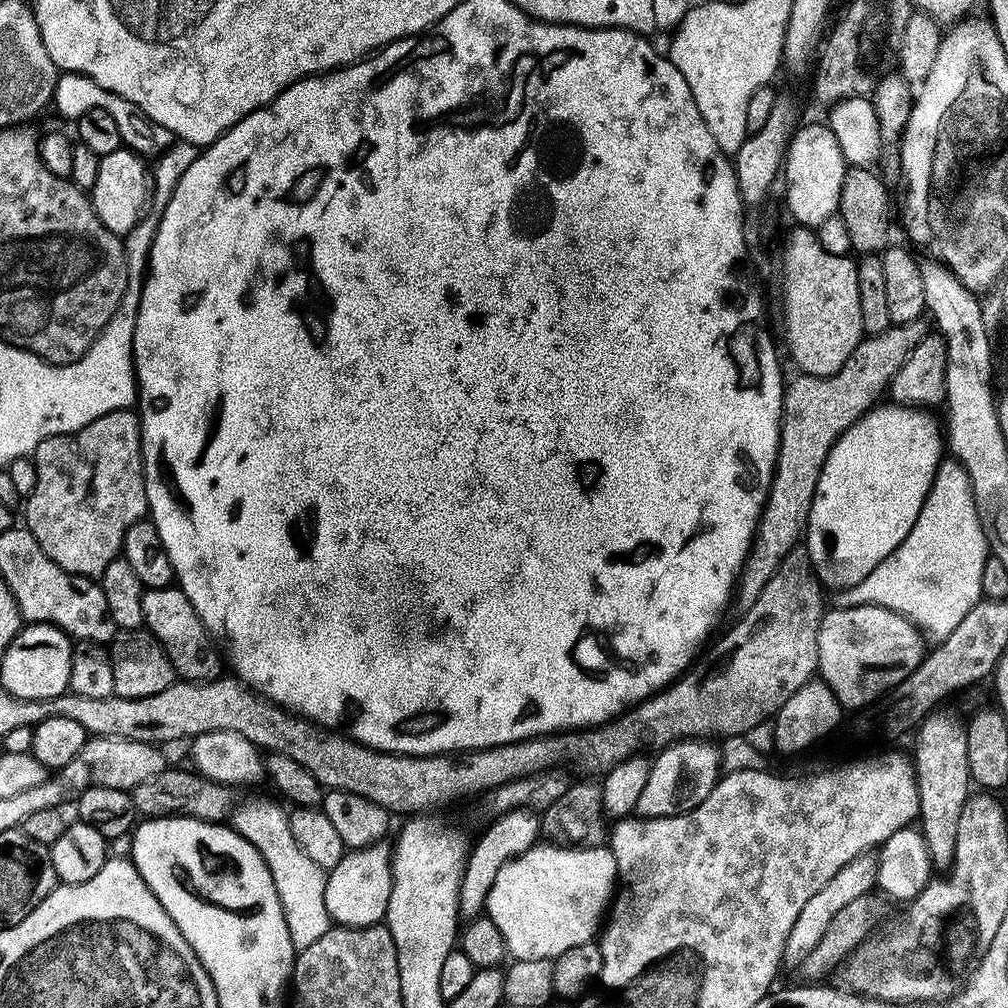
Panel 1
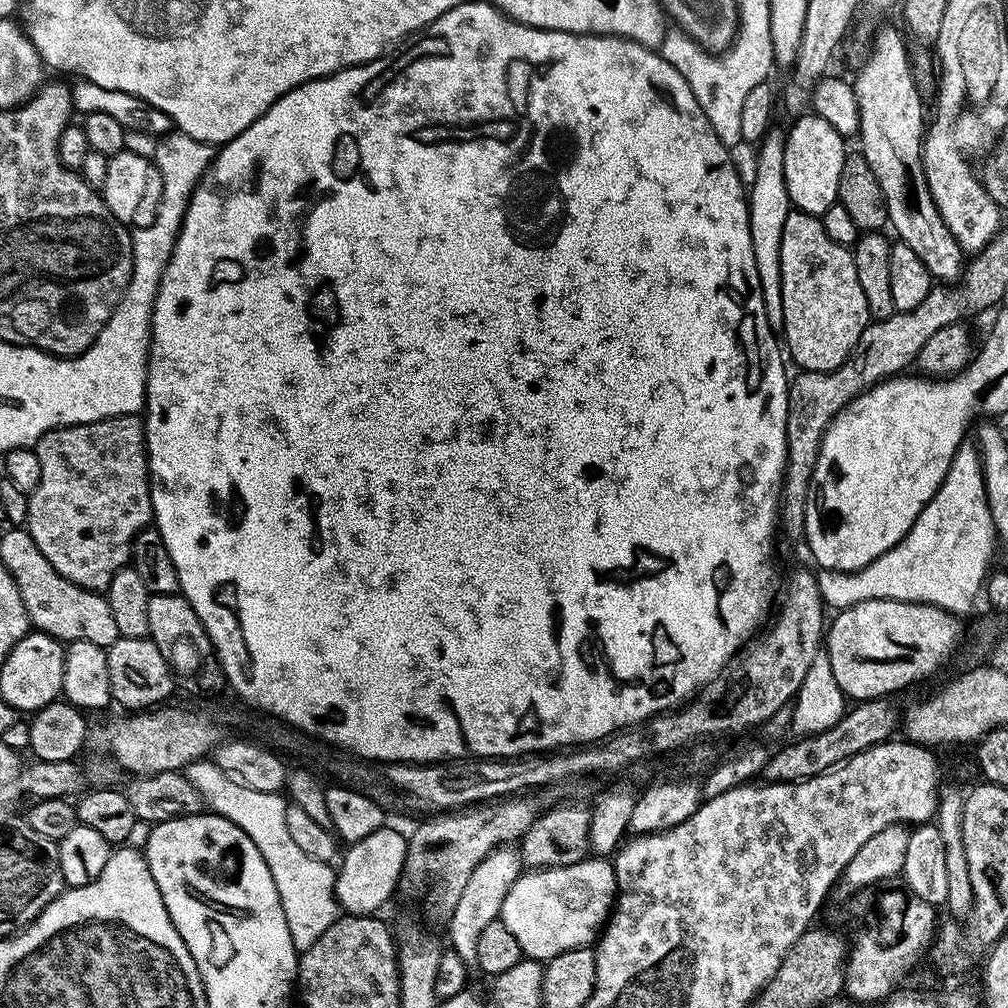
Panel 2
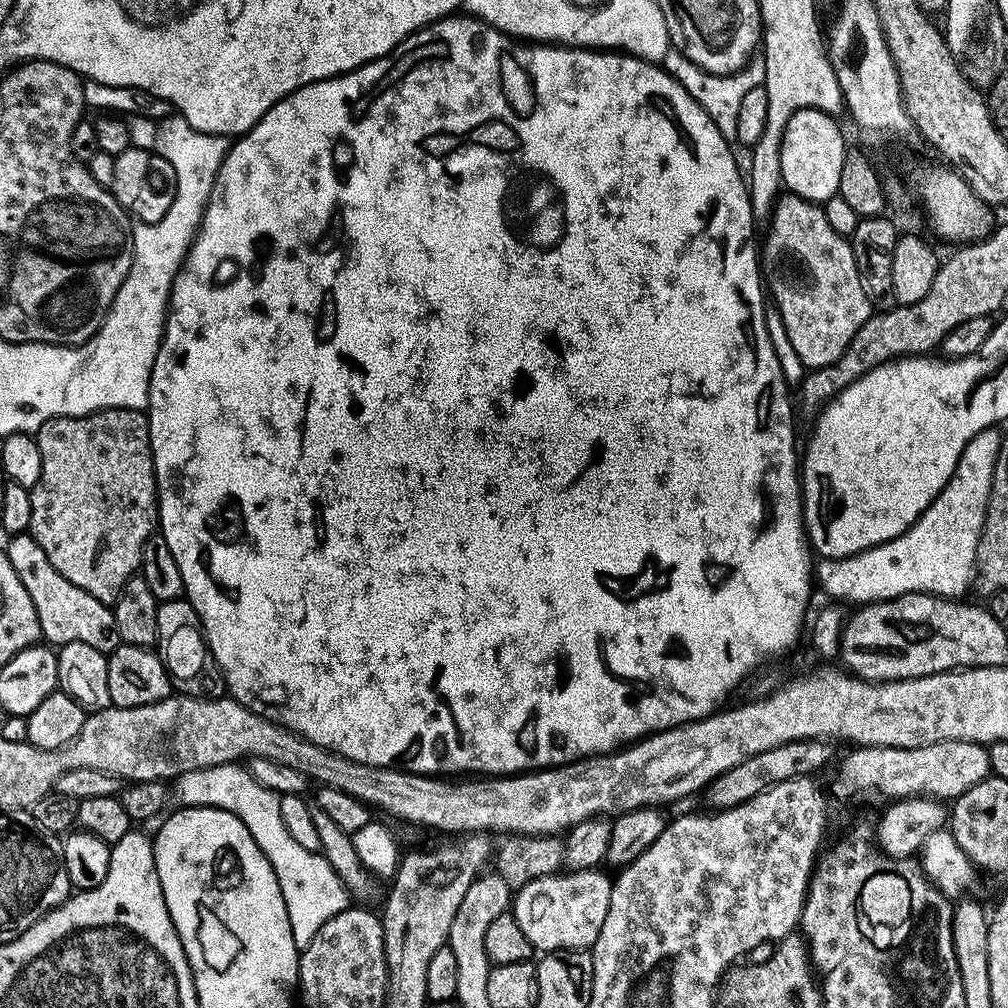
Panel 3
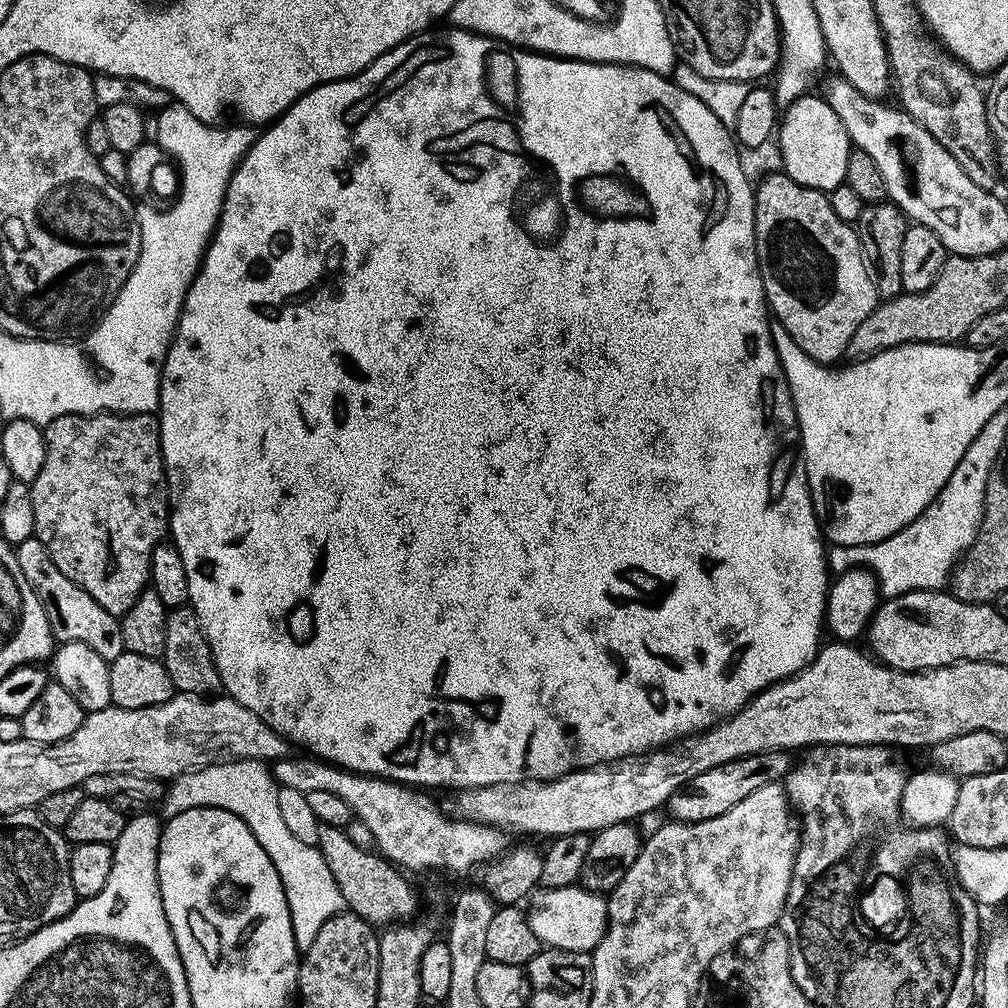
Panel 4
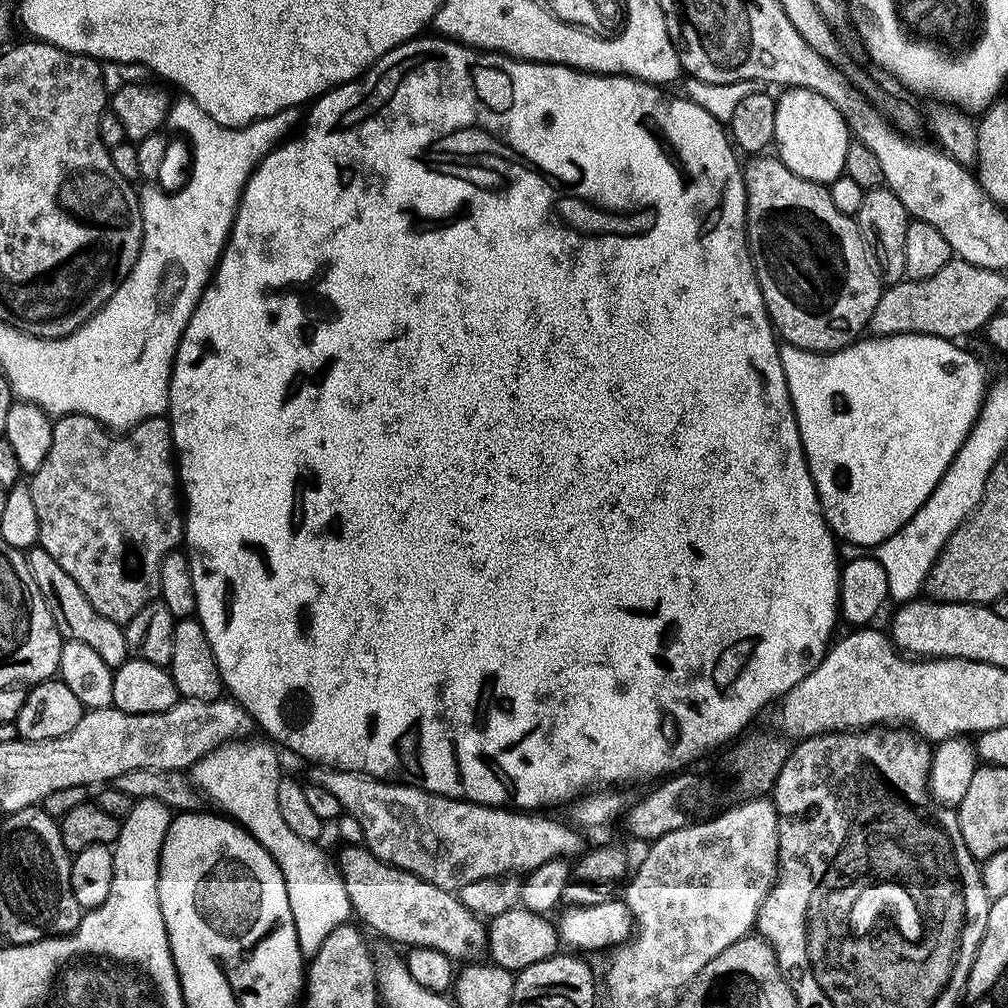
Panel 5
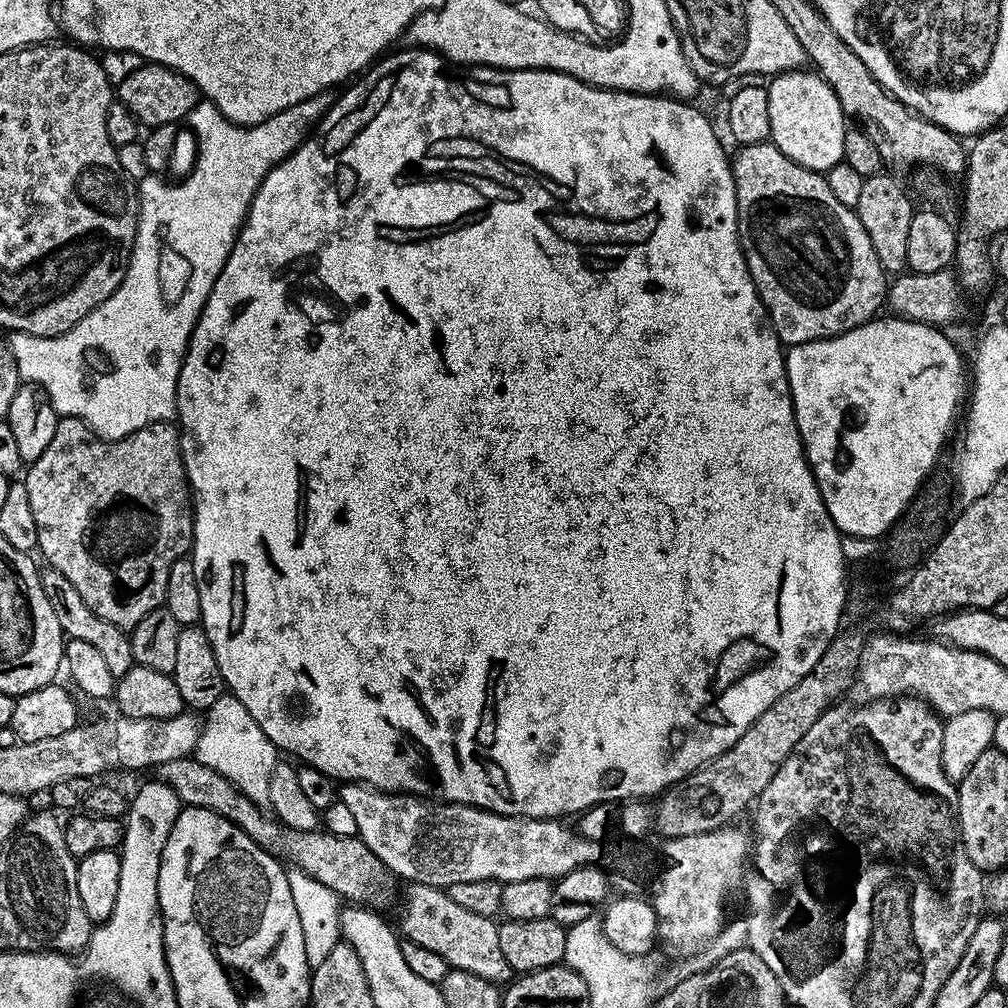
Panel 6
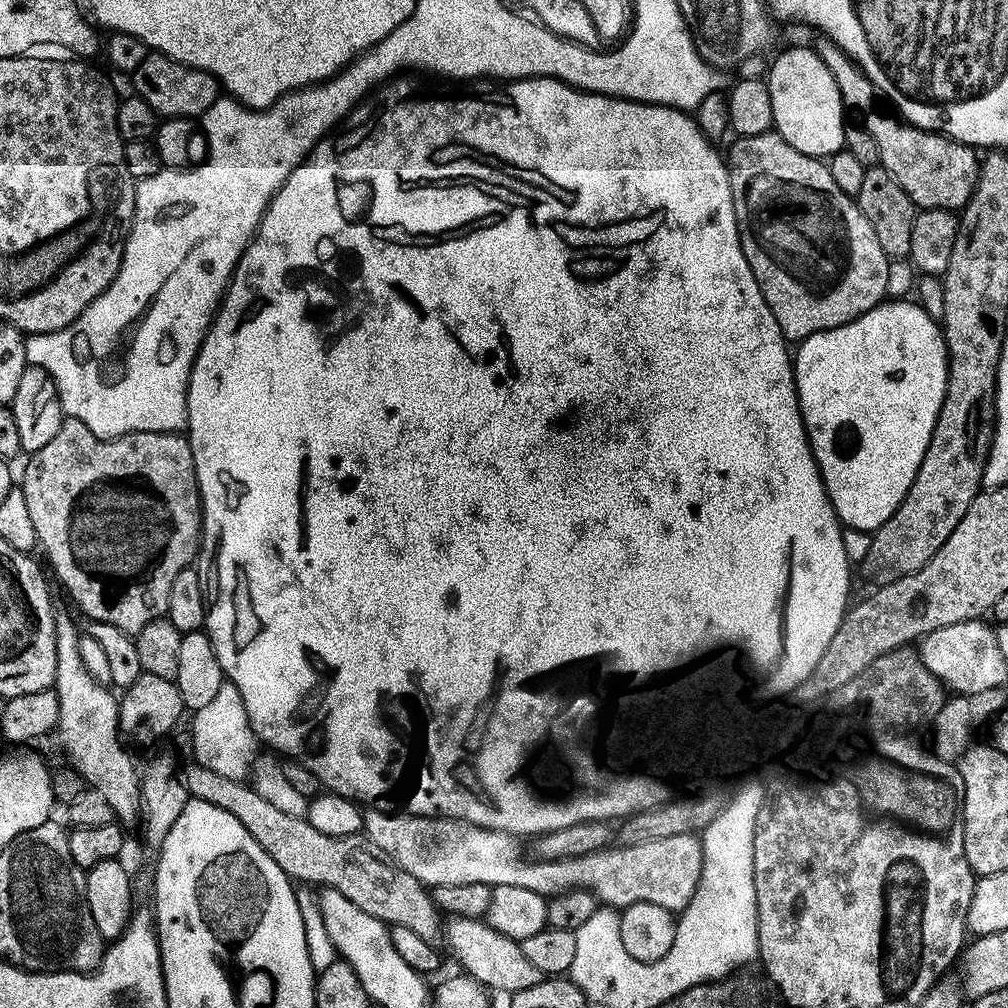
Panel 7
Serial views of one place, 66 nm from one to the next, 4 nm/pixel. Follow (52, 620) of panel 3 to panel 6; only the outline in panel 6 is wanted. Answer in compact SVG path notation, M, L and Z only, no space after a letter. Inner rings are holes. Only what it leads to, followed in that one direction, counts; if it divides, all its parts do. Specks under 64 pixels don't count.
M49 567L47 570L41 571L40 581L46 599L49 600L50 607L58 618L58 626L62 626L65 637L68 640L90 642L90 646L94 646L94 650L98 650L99 656L106 661L112 677L121 680L136 664L134 650L130 650L131 635L125 629L106 622L106 618L98 618L98 614L94 614L94 610L90 610L90 606L86 606L86 602L82 602L78 590L74 590L74 586L70 586L70 581L58 570Z

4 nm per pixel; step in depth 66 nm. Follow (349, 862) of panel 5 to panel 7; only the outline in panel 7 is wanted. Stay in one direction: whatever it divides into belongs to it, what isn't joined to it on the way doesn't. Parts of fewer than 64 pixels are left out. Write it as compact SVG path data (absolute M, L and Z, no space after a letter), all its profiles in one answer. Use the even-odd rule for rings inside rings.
M449 917L442 934L444 943L464 968L462 970L491 991L505 992L511 996L518 990L536 986L544 978L543 973L527 961L517 941L497 932L483 919Z

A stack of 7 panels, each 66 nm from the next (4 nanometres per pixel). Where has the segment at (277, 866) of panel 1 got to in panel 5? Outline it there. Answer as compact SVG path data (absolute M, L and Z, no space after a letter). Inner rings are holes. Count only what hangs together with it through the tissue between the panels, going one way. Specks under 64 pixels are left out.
M229 739L212 749L210 760L220 767L220 776L209 782L208 792L218 803L229 808L227 811L231 817L255 836L280 867L290 898L290 914L294 914L300 953L311 958L322 950L333 930L353 915L350 898L343 879L332 876L331 870L324 865L317 845L294 834L282 819L278 810L278 782L282 772L280 760L276 757L277 749L263 739L240 739Z

